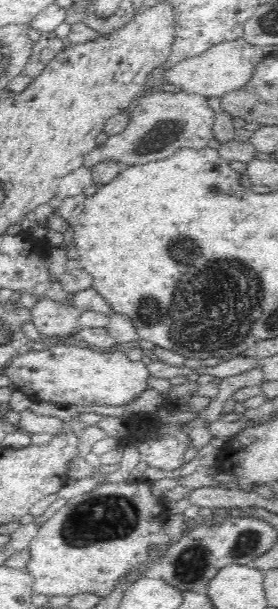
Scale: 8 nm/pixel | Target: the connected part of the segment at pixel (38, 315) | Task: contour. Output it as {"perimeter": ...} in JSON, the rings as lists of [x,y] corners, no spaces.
{"perimeter":[[[46,297],[37,301],[30,310],[31,321],[42,337],[70,337],[80,328],[83,311],[74,306],[71,298],[58,302]]]}

